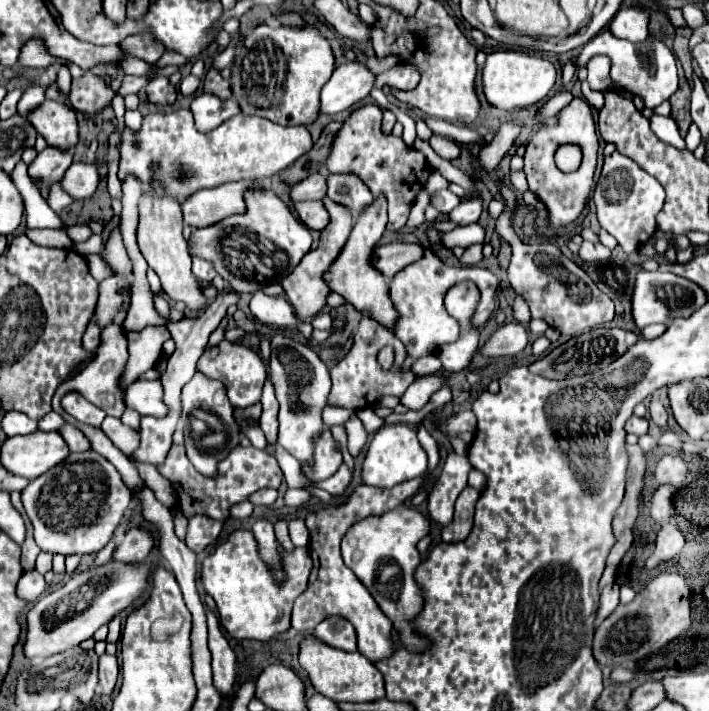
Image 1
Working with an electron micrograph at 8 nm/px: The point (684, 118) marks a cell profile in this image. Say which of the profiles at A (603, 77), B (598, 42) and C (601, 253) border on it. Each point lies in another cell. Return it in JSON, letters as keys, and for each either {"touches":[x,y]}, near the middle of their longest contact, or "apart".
{"A":"apart","B":{"touches":[677,88]},"C":"apart"}

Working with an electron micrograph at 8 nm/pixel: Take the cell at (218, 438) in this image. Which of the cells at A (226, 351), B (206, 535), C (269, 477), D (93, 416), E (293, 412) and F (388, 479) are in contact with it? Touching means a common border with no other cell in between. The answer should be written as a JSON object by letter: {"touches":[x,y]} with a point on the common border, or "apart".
{"A":{"touches":[220,384]},"B":"apart","C":{"touches":[216,469]},"D":"apart","E":"apart","F":"apart"}

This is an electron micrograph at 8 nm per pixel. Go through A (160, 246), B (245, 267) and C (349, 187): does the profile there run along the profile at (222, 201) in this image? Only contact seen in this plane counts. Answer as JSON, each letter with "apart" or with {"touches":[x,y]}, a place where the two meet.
{"A":{"touches":[182,214]},"B":{"touches":[235,214]},"C":"apart"}

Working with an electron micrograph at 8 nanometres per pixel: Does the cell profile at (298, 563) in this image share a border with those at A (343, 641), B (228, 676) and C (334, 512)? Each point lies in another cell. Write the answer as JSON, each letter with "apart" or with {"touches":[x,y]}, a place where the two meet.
{"A":"apart","B":{"touches":[220,623]},"C":{"touches":[303,590]}}

